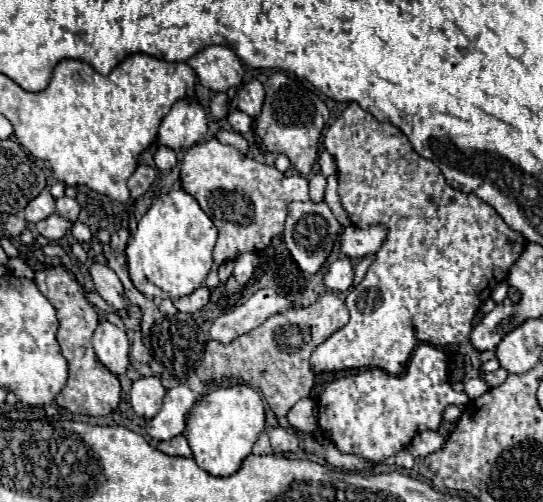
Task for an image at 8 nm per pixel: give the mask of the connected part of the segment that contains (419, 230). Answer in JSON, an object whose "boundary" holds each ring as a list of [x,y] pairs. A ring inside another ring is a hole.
{"boundary":[[[356,102],[326,130],[324,148],[332,152],[338,166],[338,194],[350,222],[362,230],[372,224],[382,224],[388,236],[376,252],[374,262],[368,266],[364,280],[346,296],[346,308],[350,312],[348,324],[314,350],[310,364],[314,372],[382,368],[388,374],[404,374],[404,366],[420,342],[446,346],[464,342],[470,336],[482,296],[491,296],[492,288],[506,280],[526,240],[522,234],[516,234],[490,204],[474,194],[448,186],[440,168],[432,160],[420,158],[400,128],[378,122]]]}

